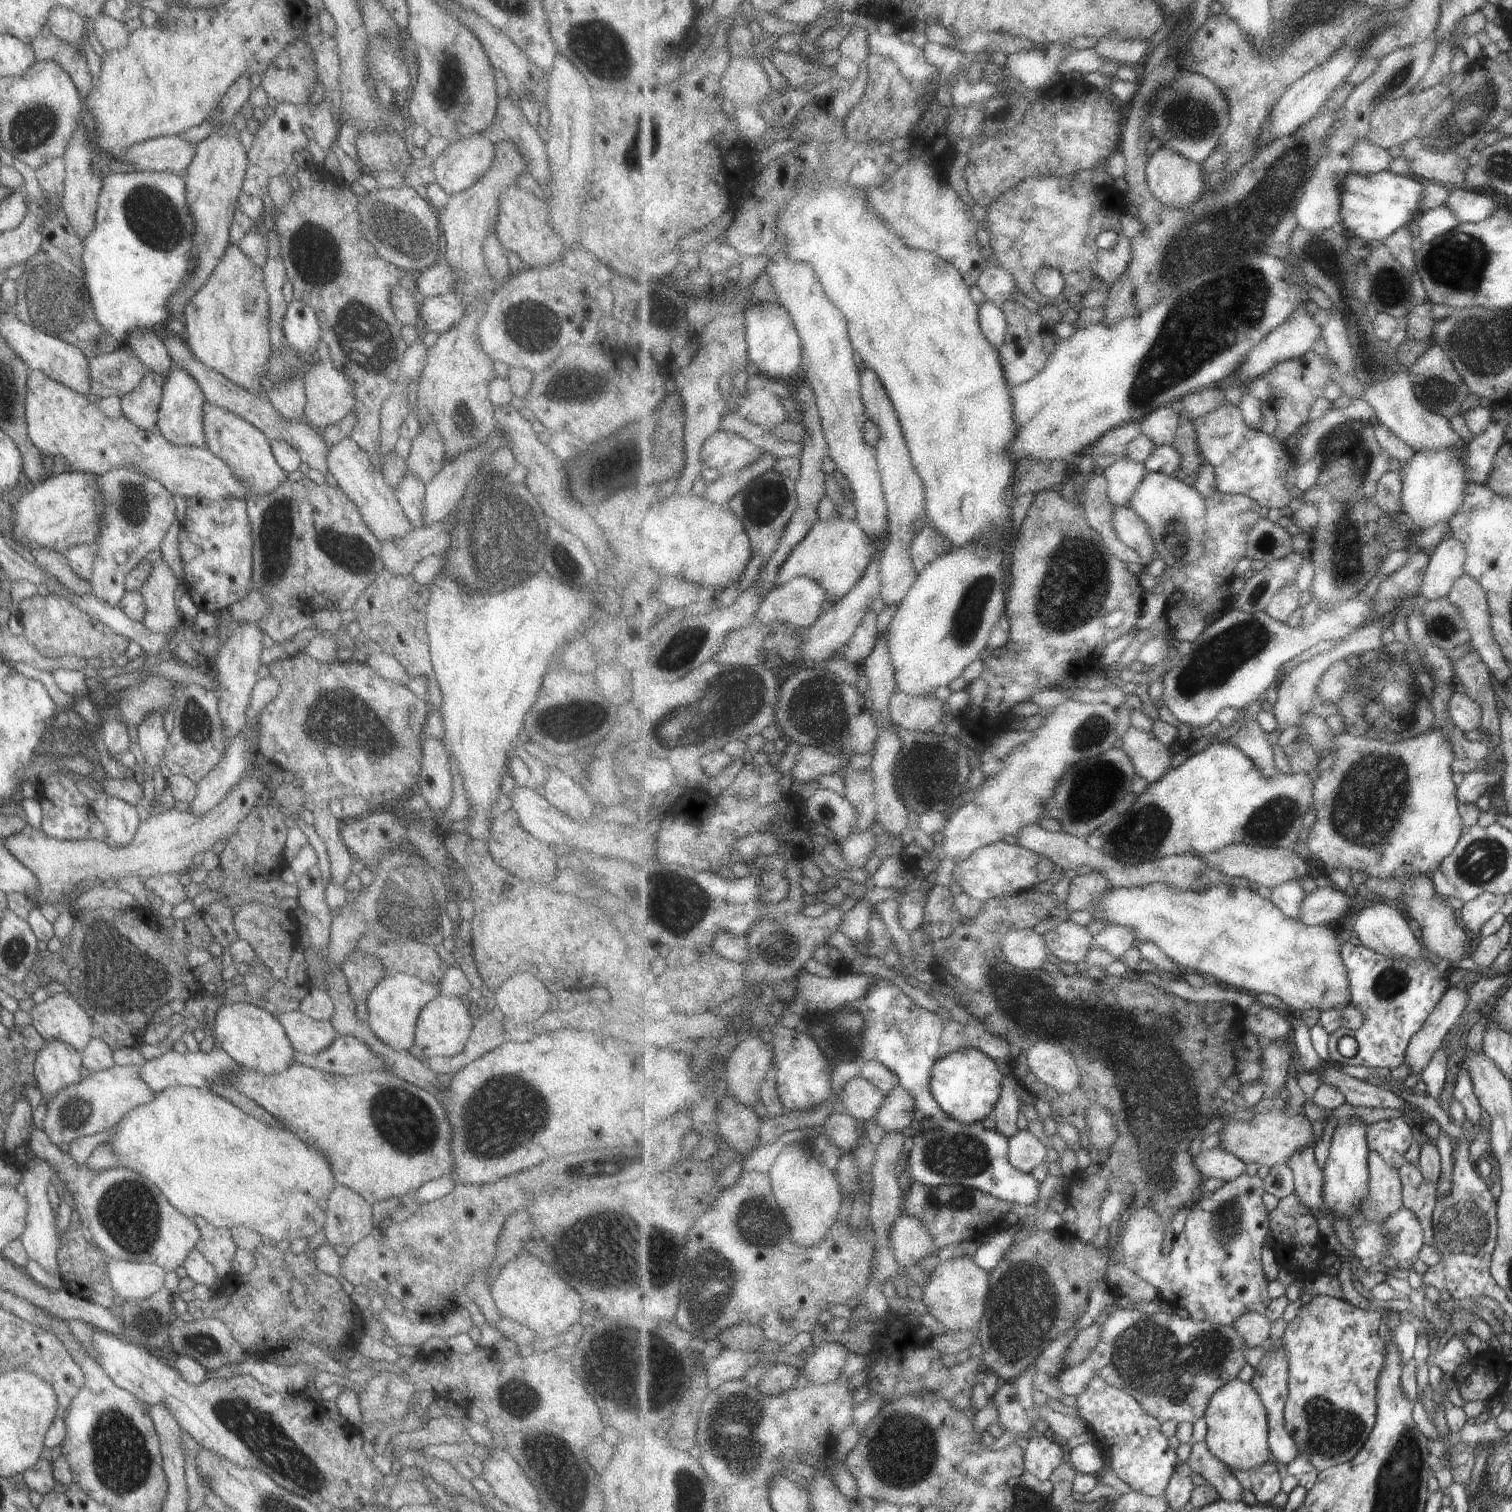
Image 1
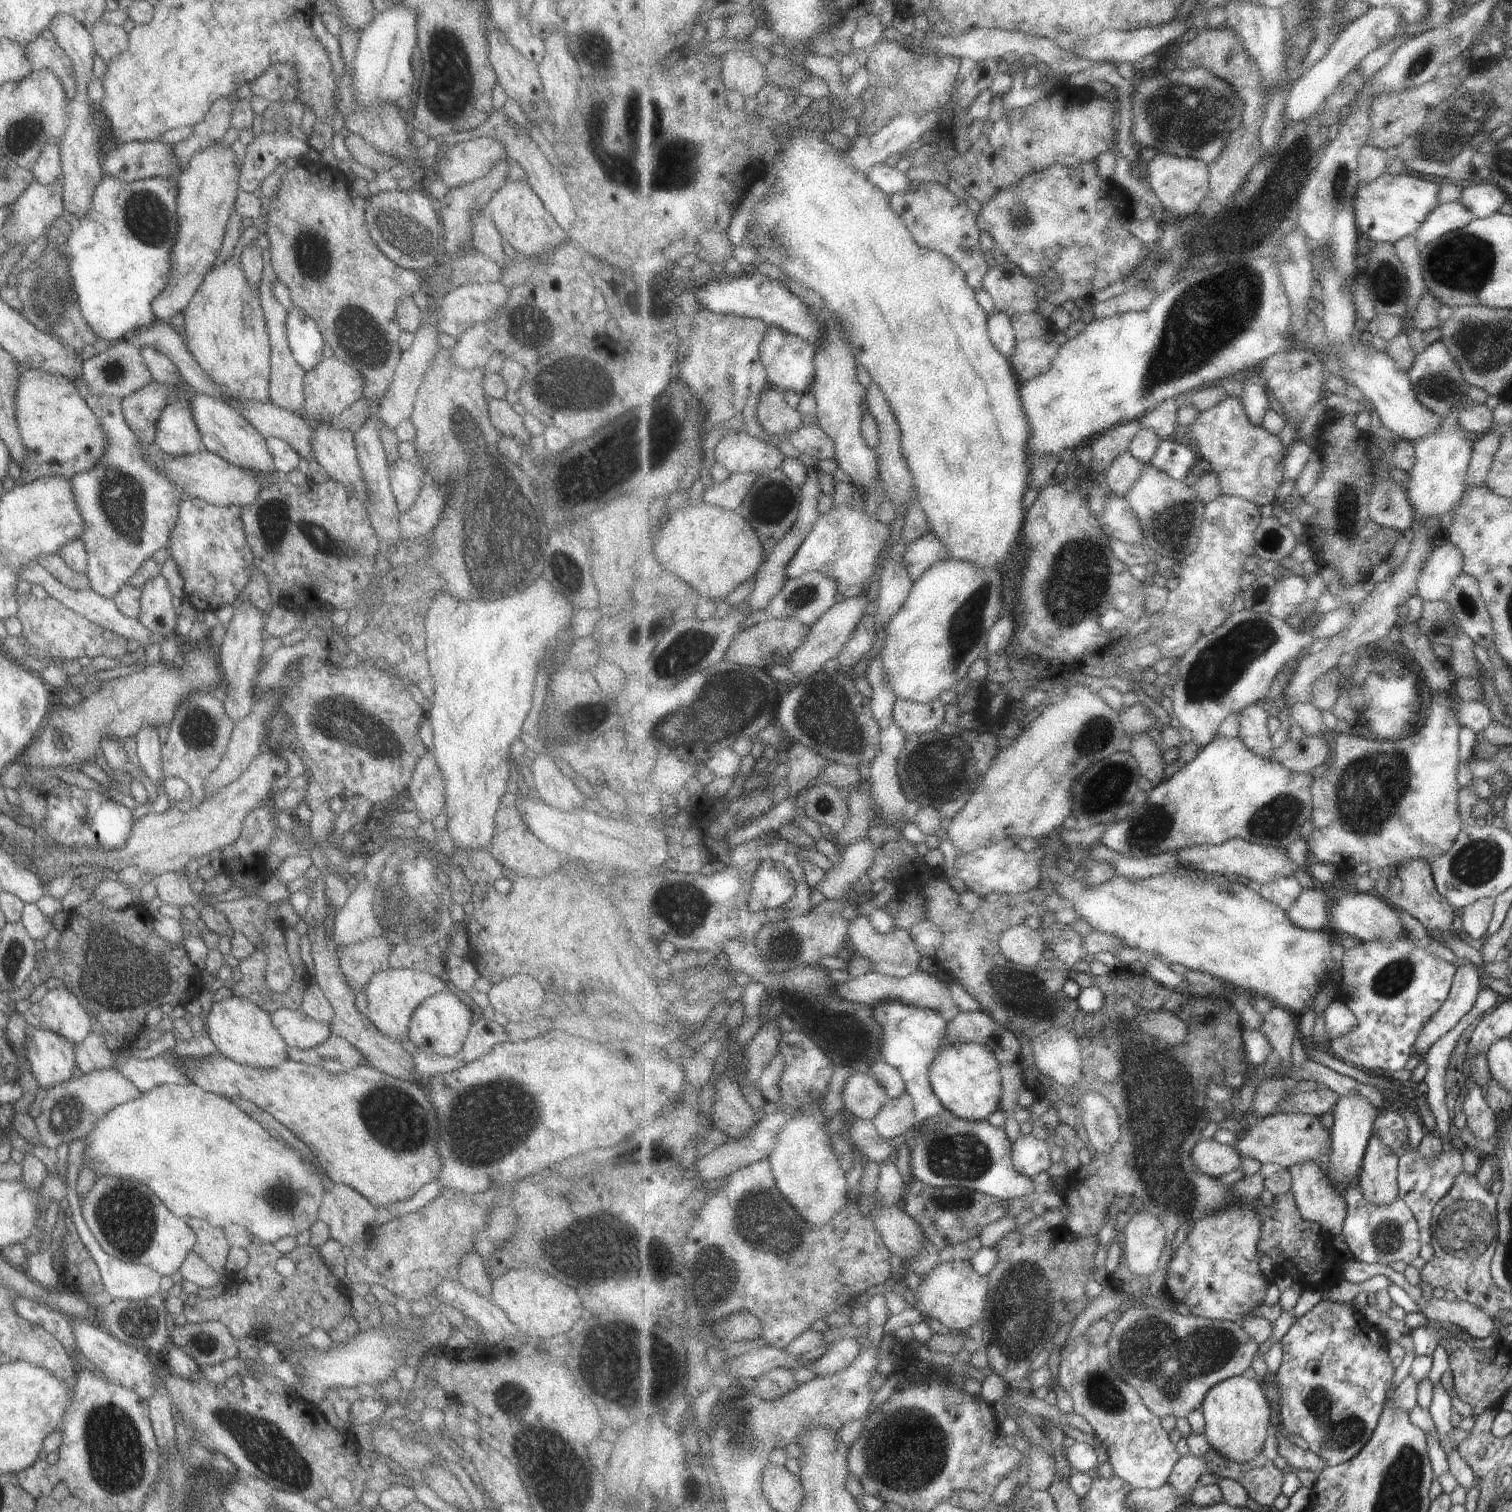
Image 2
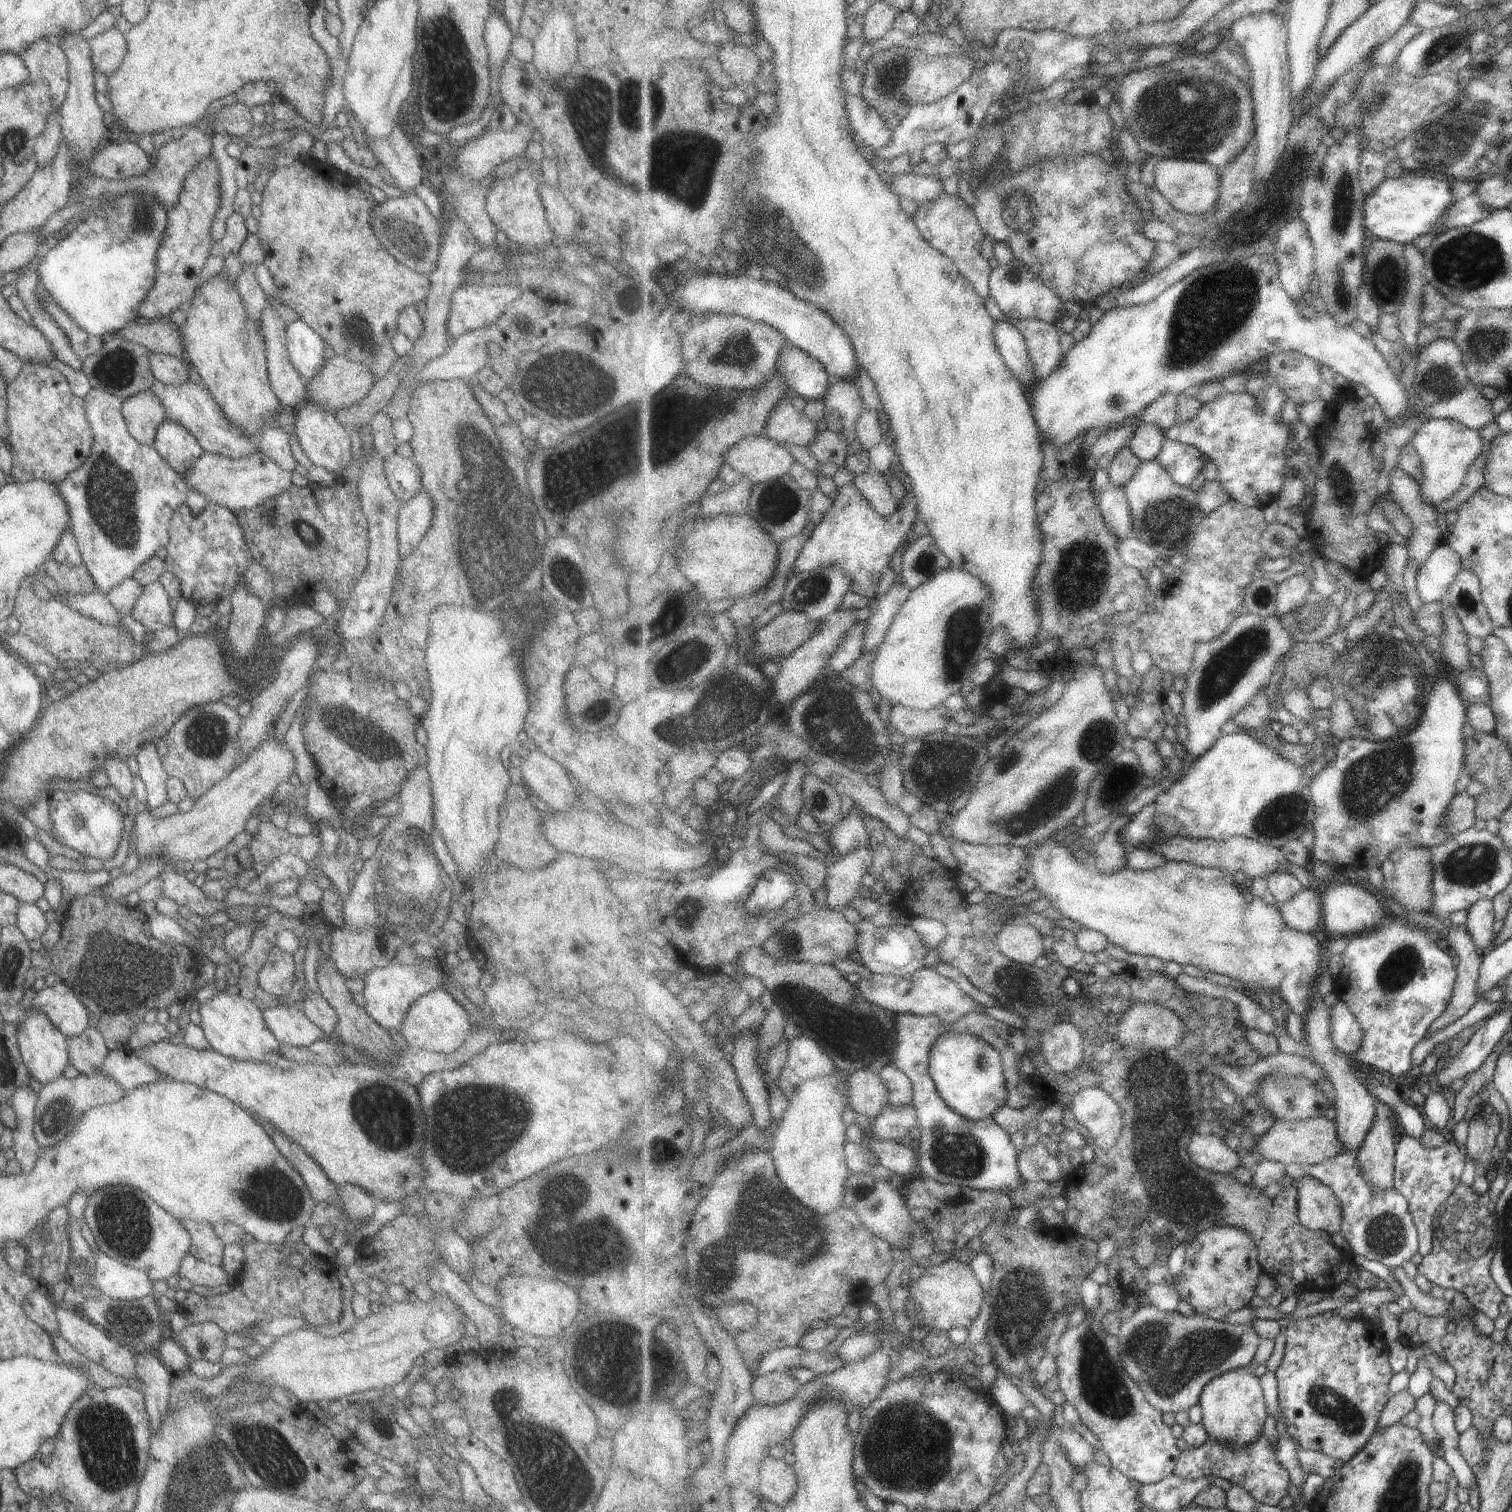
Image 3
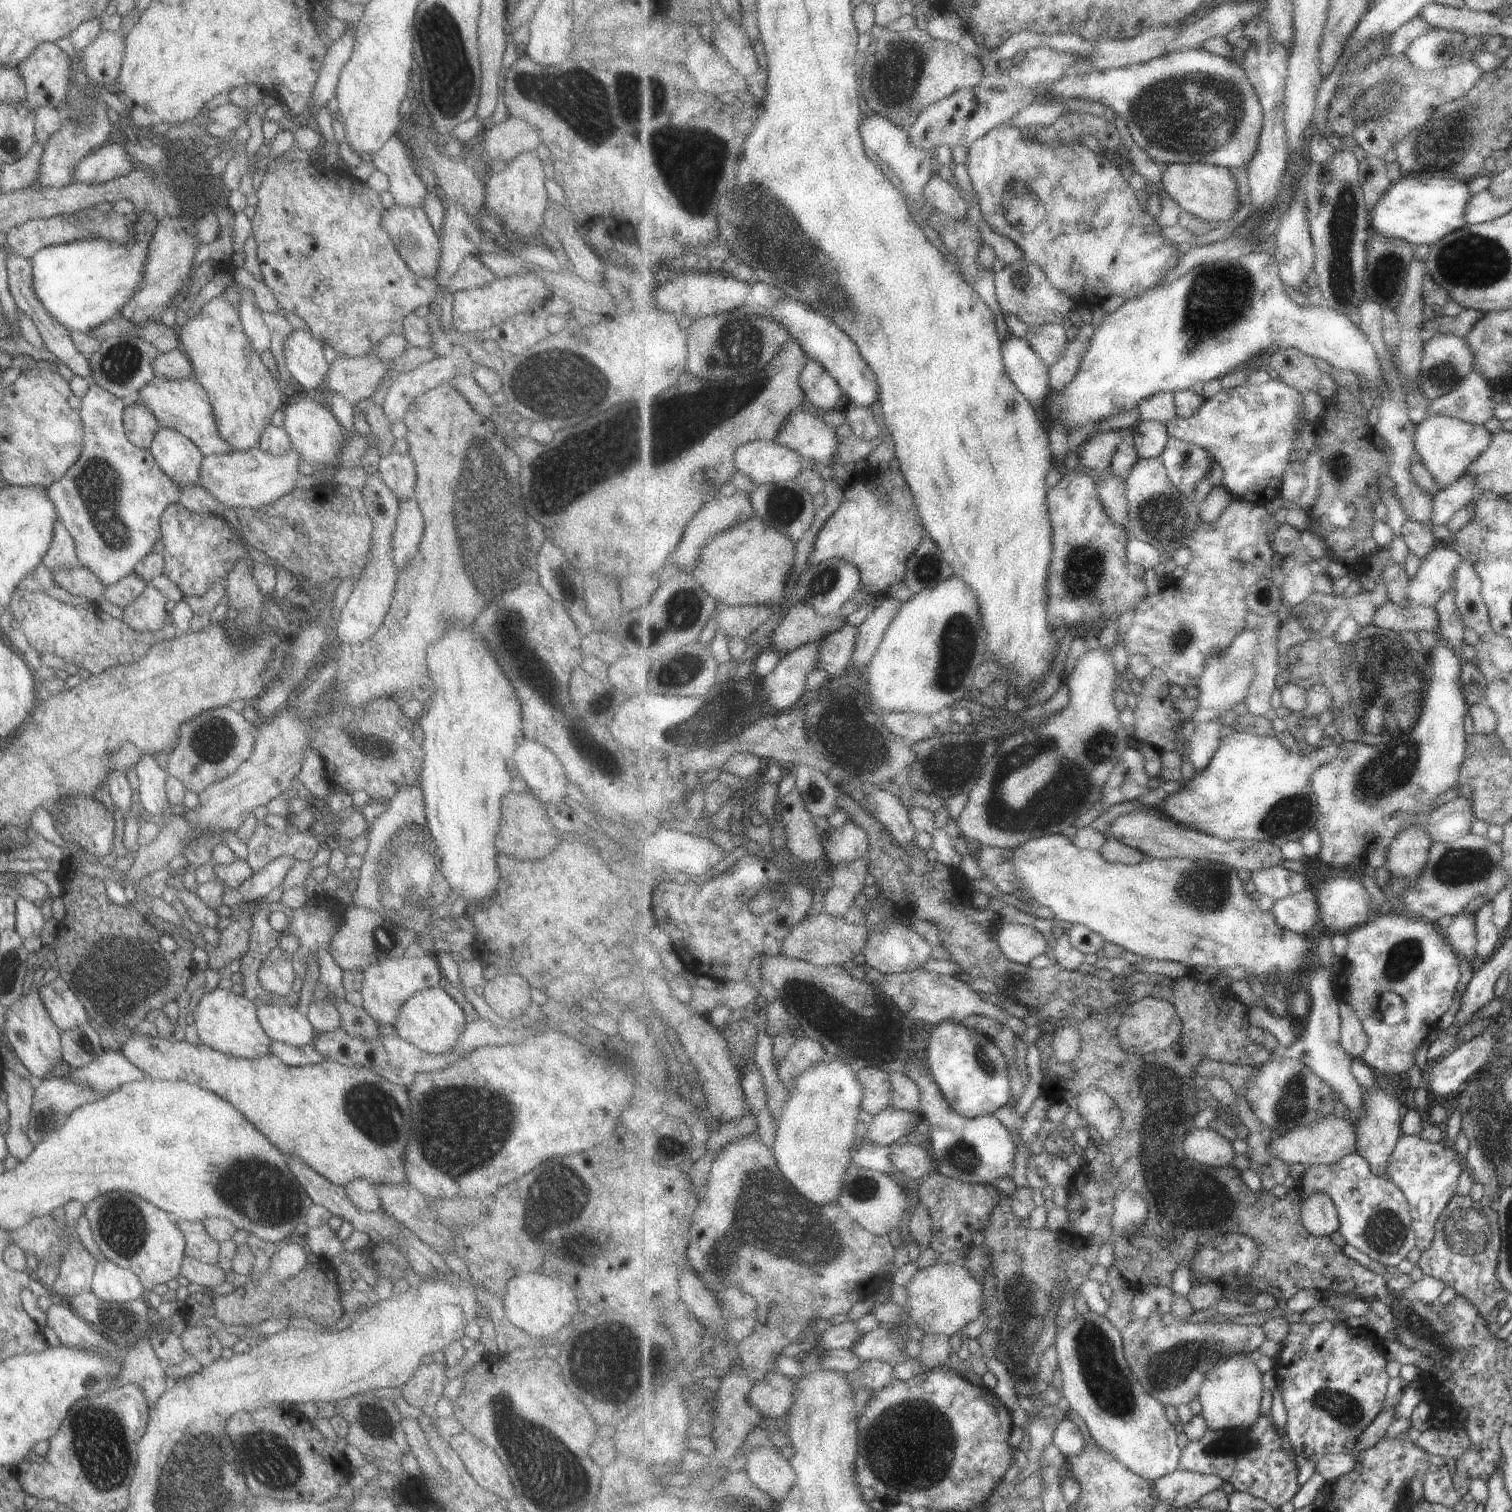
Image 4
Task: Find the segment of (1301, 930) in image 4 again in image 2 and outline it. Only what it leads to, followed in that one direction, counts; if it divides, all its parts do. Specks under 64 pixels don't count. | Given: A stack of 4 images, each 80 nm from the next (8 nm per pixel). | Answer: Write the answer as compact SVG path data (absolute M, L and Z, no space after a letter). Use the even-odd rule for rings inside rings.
M1304 889L1286 913L1299 928L1324 930L1331 928L1331 906L1333 894L1327 890Z

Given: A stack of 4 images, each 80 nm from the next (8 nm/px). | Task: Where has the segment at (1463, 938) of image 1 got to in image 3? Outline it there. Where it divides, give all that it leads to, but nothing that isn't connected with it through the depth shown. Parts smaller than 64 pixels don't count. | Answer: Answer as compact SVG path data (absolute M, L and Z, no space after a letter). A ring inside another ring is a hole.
M1403 844L1392 855L1386 858L1386 862L1380 866L1384 876L1384 888L1389 898L1397 901L1401 907L1409 908L1415 912L1429 913L1433 915L1433 858L1429 848L1415 846L1415 844Z

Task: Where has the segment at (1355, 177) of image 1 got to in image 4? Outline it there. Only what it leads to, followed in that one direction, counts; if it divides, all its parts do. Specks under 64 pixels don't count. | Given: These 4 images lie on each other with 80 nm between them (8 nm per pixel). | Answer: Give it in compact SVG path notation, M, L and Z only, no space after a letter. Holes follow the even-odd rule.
M1406 176L1403 179L1394 182L1393 186L1385 192L1385 196L1379 200L1377 206L1371 210L1370 227L1377 230L1384 236L1391 236L1391 238L1399 238L1400 240L1407 240L1415 245L1429 245L1439 242L1441 238L1445 238L1455 232L1459 231L1463 226L1471 225L1467 222L1465 214L1469 214L1469 200L1475 196L1475 193L1469 192L1467 182L1454 180L1453 178L1437 178L1437 176Z

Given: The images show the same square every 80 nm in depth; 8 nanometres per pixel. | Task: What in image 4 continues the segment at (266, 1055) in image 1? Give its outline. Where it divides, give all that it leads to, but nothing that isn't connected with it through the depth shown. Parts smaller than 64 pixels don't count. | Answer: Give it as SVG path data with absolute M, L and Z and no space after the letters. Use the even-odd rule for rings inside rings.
M213 988L203 992L195 1007L188 1010L200 1042L222 1054L240 1058L269 1055L269 1038L255 1018L255 1005L247 998L233 994L230 989Z

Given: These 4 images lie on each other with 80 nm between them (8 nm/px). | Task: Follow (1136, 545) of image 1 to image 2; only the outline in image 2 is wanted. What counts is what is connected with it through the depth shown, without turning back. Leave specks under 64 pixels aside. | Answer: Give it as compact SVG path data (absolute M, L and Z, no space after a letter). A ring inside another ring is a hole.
M1110 494L1110 496L1102 520L1107 535L1127 543L1129 547L1143 544L1144 534L1139 518L1125 499L1126 496L1119 496L1119 494Z

